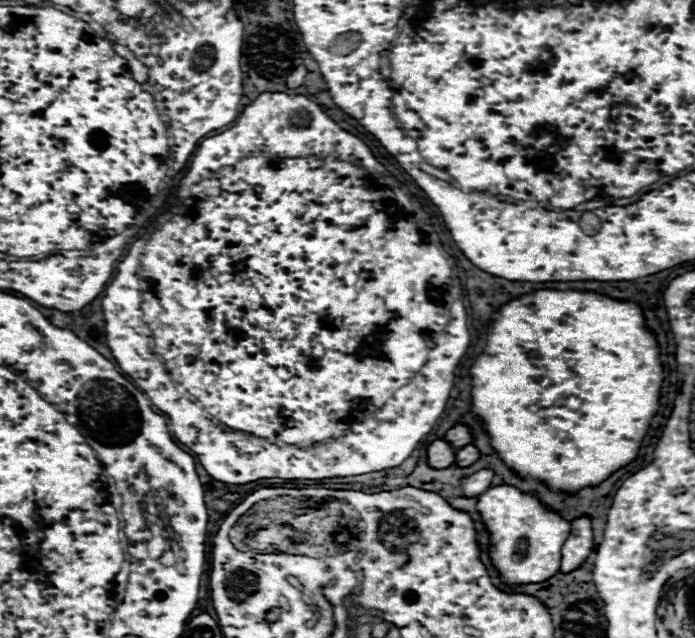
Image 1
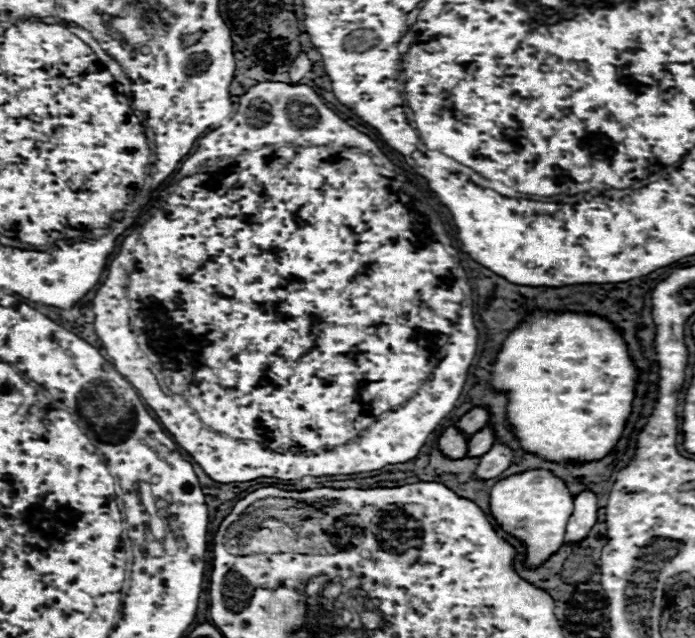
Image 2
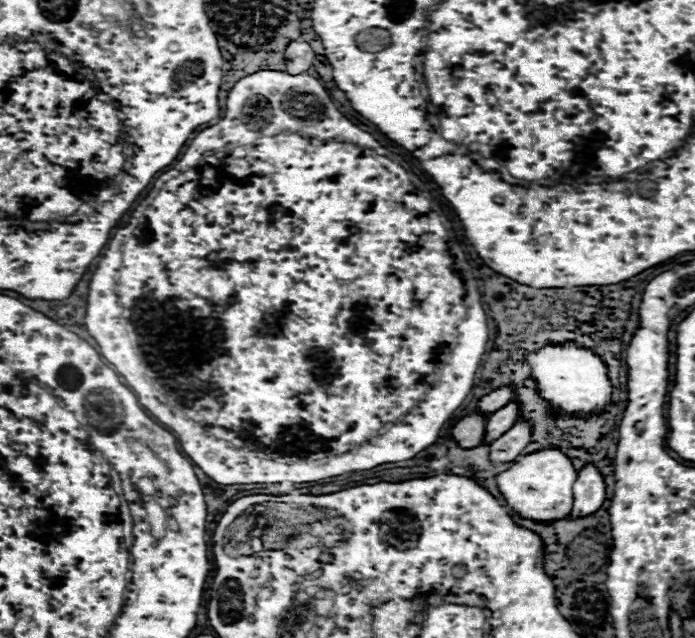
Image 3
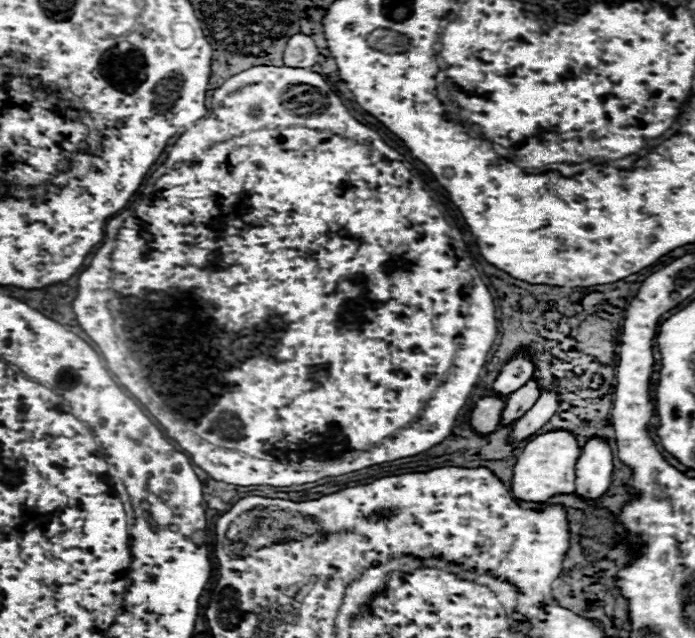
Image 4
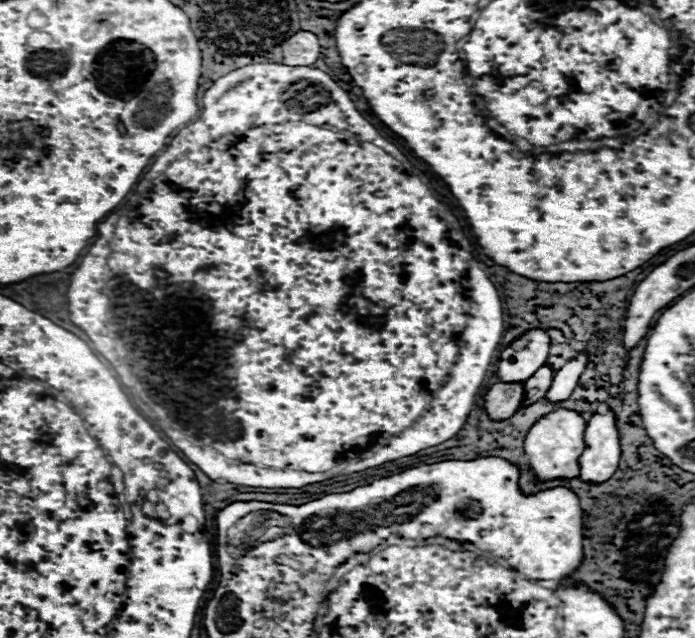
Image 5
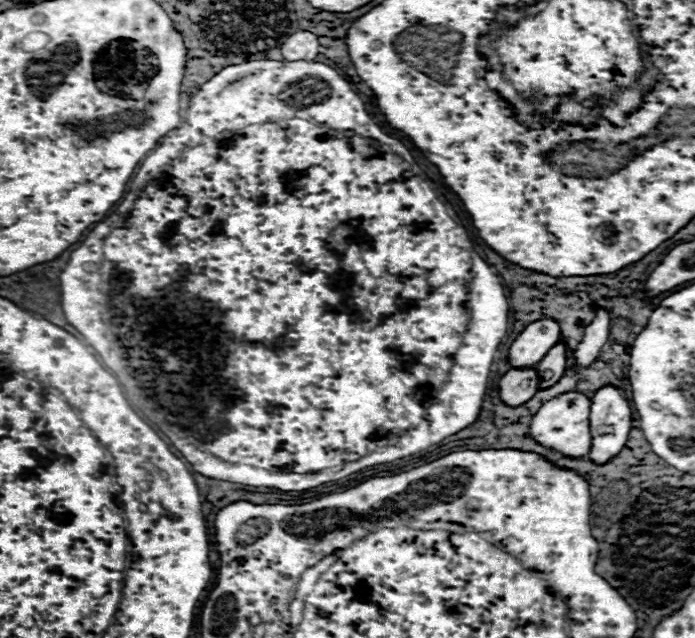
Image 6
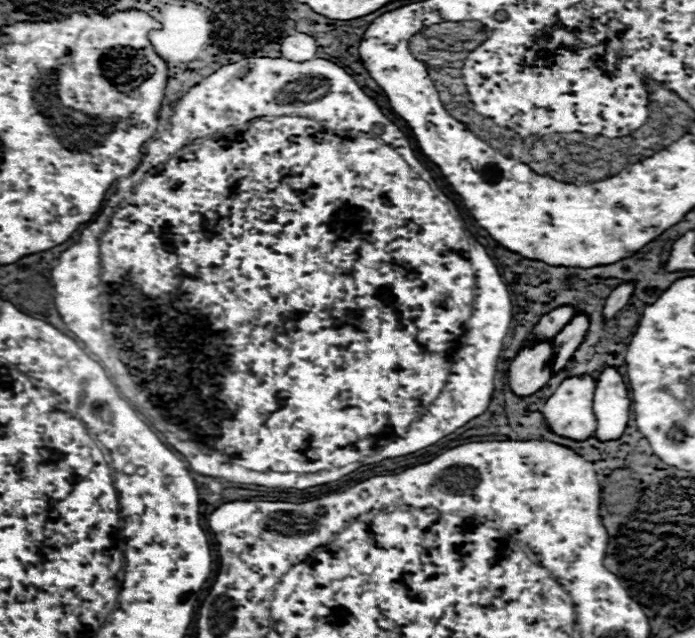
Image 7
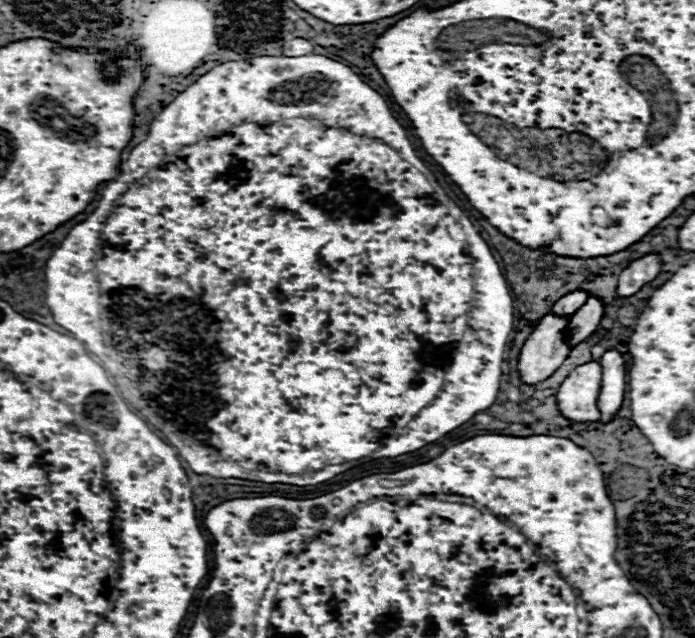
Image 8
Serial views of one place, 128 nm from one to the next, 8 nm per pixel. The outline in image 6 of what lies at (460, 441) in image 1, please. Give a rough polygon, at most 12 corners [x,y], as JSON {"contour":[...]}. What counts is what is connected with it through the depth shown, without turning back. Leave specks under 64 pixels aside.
{"contour":[[536,320],[510,346],[512,368],[538,364],[560,324]]}

